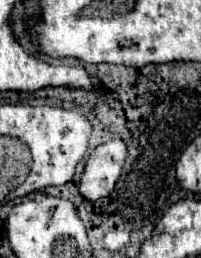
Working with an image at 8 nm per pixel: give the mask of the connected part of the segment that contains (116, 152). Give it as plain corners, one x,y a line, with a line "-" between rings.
120,137
98,145
90,153
78,185
78,191
86,201
98,201
114,191
114,185
120,179
122,165
126,161
126,153
126,145

